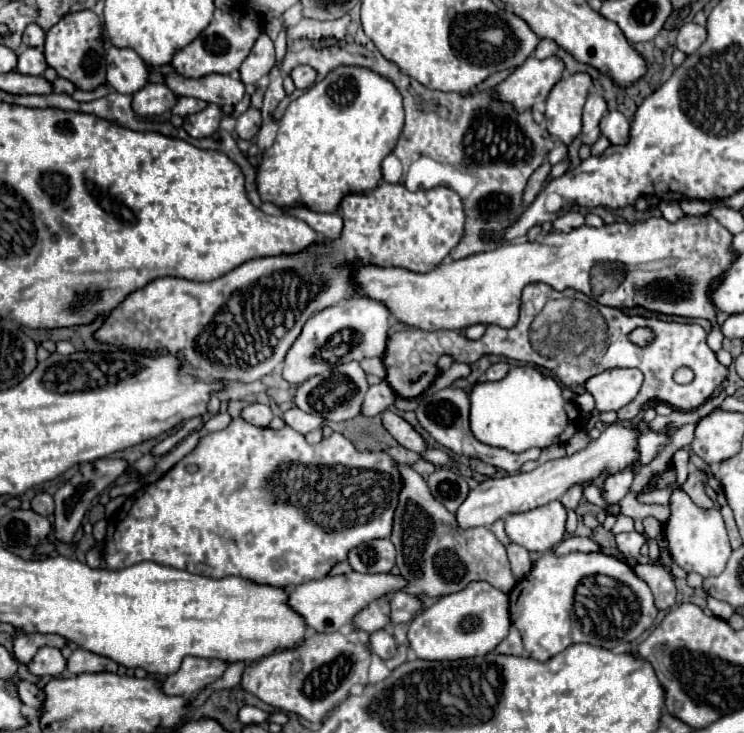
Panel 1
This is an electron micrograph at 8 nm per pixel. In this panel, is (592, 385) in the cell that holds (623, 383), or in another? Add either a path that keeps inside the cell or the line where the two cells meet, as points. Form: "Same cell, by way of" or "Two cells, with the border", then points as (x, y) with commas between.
Same cell, by way of (608, 380)

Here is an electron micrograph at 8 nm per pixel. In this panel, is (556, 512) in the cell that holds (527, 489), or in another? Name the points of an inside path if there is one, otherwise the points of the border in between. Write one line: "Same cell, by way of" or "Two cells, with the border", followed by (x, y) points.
Two cells, with the border (504, 519), (509, 514), (529, 512), (529, 510), (534, 510), (539, 506), (544, 506), (553, 500), (559, 499)

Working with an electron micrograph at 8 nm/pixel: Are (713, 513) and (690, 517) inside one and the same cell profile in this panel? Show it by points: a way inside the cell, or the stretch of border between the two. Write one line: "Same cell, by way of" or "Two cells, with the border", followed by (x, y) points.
Same cell, by way of (704, 524)

